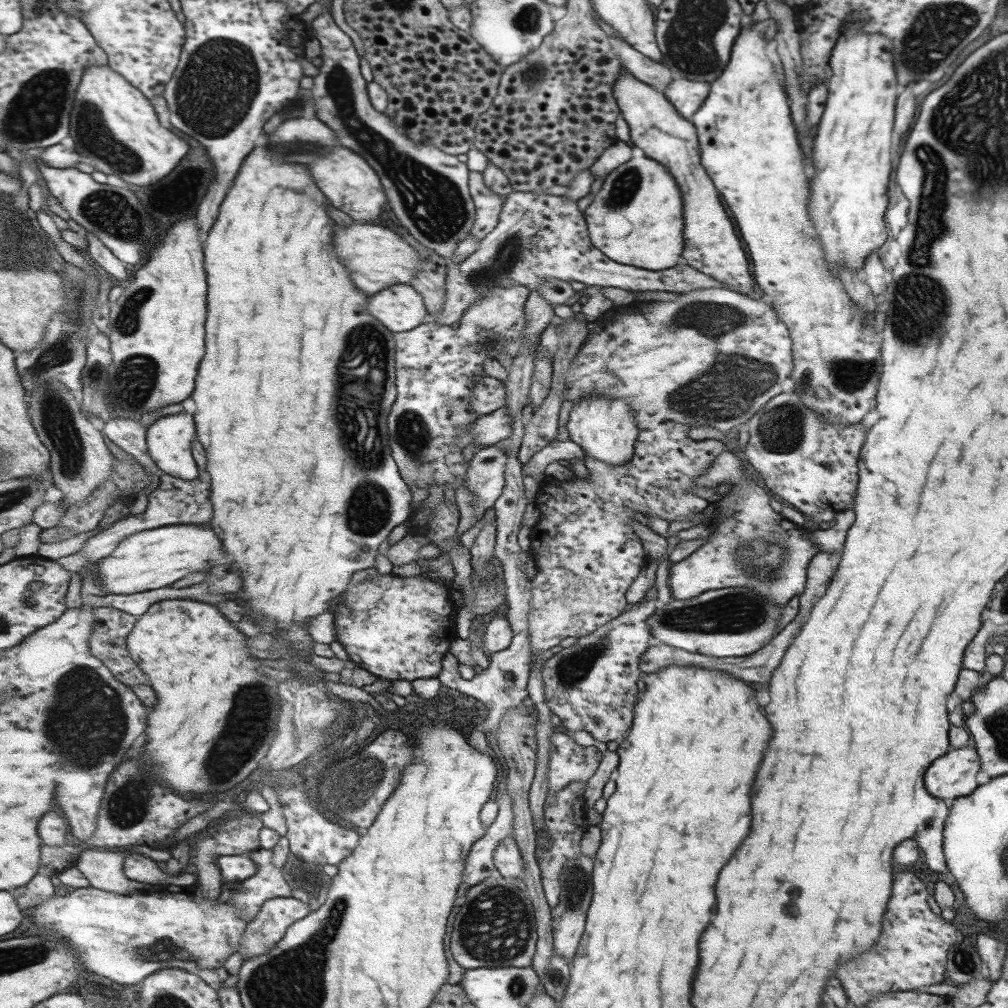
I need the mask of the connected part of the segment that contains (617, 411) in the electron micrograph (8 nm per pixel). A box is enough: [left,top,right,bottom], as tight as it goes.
[567,396,638,464]

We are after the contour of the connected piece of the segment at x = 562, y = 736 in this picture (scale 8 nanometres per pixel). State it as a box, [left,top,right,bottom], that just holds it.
[549,730,604,792]

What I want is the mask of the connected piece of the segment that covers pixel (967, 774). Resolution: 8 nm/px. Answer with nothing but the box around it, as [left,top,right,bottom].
[924,748,982,800]

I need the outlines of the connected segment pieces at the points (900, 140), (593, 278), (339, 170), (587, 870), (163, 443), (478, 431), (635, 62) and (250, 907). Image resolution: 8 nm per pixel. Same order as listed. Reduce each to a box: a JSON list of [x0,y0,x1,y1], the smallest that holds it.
[[892,86,916,170],[425,191,731,326],[310,145,387,220],[551,855,593,962],[148,412,200,480],[470,406,514,447],[611,37,672,89],[228,850,295,921]]

